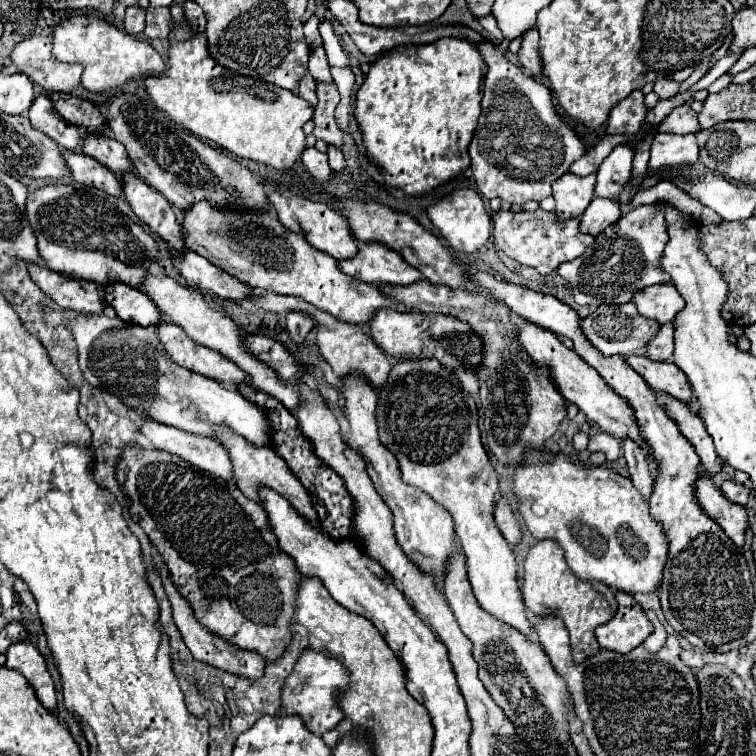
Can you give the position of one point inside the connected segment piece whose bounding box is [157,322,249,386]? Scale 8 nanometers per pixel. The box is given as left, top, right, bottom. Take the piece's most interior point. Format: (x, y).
(180, 347)

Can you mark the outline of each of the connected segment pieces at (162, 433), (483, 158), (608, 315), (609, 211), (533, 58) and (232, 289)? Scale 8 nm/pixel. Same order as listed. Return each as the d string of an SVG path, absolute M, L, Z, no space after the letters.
M143 418L141 434L149 442L153 442L157 450L181 456L183 460L197 466L199 470L205 470L227 482L235 480L229 452L217 440L191 436L189 432L179 432L177 428L171 428L171 426L165 426L147 418Z
M507 39L501 44L477 42L489 72L485 76L483 110L469 144L469 156L475 184L483 198L501 198L523 206L527 200L541 202L551 196L551 184L585 154L585 144L557 116L549 88L525 76L503 58L503 50L509 43Z
M627 302L627 304L601 304L587 318L581 320L581 330L587 336L587 340L603 356L619 354L619 356L627 358L631 354L643 354L643 348L645 348L647 340L659 330L659 322L639 316L633 302Z
M593 198L591 204L587 206L587 210L581 214L579 230L581 230L583 234L597 236L597 234L603 232L607 226L615 224L615 220L619 220L619 216L621 216L621 212L619 212L619 204L617 204L617 202Z
M533 28L533 30L527 30L523 36L523 42L521 42L521 48L519 48L519 62L521 66L531 72L533 76L541 76L541 64L539 64L539 54L537 54L537 42L539 42L539 32Z
M187 250L181 258L177 256L175 268L181 272L189 286L199 288L203 292L211 292L217 298L241 302L251 296L251 286L235 280L233 276L227 276L227 272L215 268L215 264L203 260L203 256L193 250Z

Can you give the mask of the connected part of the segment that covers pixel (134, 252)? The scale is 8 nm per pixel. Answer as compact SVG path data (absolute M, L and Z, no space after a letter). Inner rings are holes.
M49 184L29 192L27 216L37 236L37 248L45 266L73 280L89 280L99 286L123 282L131 288L141 288L143 278L149 274L143 264L147 264L149 260L157 260L159 256L157 240L141 224L125 216L115 204L115 198L107 196L105 192L95 192L91 188L75 188L73 184Z

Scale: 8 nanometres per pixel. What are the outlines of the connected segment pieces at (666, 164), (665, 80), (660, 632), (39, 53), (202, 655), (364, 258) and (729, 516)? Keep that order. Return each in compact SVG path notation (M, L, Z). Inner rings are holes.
M655 134L651 144L651 172L665 172L675 166L695 166L699 160L695 134Z
M661 76L659 80L655 80L655 92L659 94L659 98L669 98L669 96L675 96L679 92L679 86L681 82L669 78L669 76Z
M647 610L645 614L647 614L647 618L651 620L651 624L653 624L653 628L655 628L655 630L645 638L643 646L645 646L647 650L651 650L651 652L657 652L657 650L665 644L665 640L667 640L667 632L665 632L665 628L661 626L661 622L657 620L657 616L655 616L655 612L653 612L653 610Z
M29 36L19 42L9 60L15 72L29 76L45 94L61 92L73 94L79 88L83 68L79 64L65 64L53 58L49 36Z
M163 568L163 570L159 570L159 574L163 576L165 592L167 592L169 602L171 602L171 606L173 606L173 620L175 620L181 636L183 636L183 642L185 642L187 648L191 650L193 658L199 660L199 662L205 662L205 664L209 664L209 666L221 668L221 670L225 670L225 672L229 672L229 674L237 674L237 676L241 676L241 678L259 680L259 678L263 676L263 670L265 670L265 660L263 660L261 656L257 656L255 652L243 652L241 648L235 648L233 644L227 644L223 638L215 636L213 632L207 632L207 630L195 620L195 616L193 616L191 606L187 604L187 600L183 600L183 596L181 596L181 594L177 592L177 588L173 586L173 582L171 582L171 578L169 578L169 572Z
M359 244L359 256L339 264L345 274L367 284L391 284L409 286L423 280L423 274L407 264L397 252L383 248L381 244Z
M705 474L699 476L699 484L695 484L695 488L697 500L699 504L703 504L705 512L723 528L723 532L735 542L737 548L743 548L745 532L749 528L745 508L729 502Z

